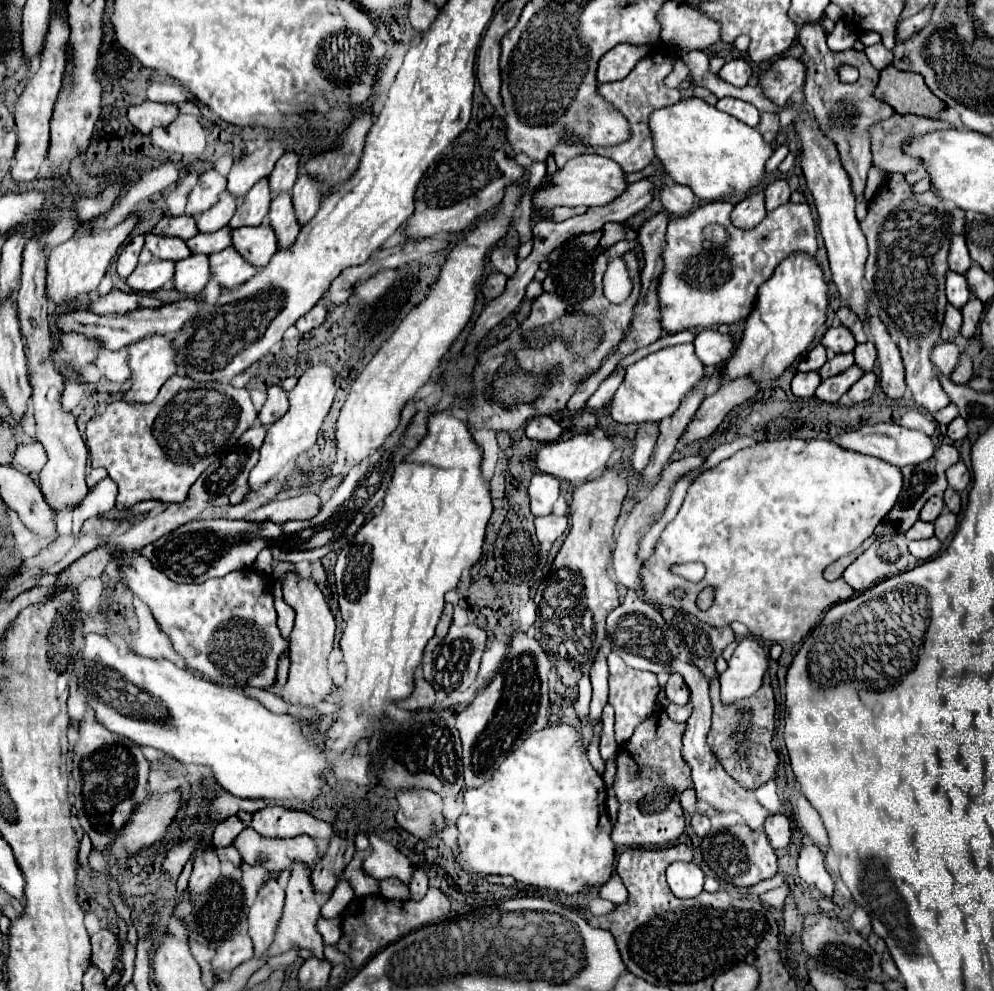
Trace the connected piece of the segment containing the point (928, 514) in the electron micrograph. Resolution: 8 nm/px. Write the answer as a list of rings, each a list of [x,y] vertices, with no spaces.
[[[934,496],[934,498],[930,498],[930,500],[924,504],[924,508],[922,508],[922,512],[920,512],[920,520],[924,520],[924,522],[934,522],[942,512],[944,512],[944,500],[942,500],[940,496]]]

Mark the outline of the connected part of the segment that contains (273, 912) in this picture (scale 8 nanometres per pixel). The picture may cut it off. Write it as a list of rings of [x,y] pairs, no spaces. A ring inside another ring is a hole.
[[[268,880],[260,888],[256,902],[248,914],[250,938],[254,942],[256,958],[266,956],[266,952],[274,940],[274,932],[280,922],[282,908],[284,908],[284,890],[280,888],[280,884],[276,880]]]

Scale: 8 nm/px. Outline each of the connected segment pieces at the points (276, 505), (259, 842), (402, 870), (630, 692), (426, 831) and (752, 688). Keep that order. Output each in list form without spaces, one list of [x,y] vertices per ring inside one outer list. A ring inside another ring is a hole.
[[[304,492],[290,498],[276,498],[260,506],[258,510],[246,514],[244,520],[254,522],[254,524],[262,524],[262,522],[282,524],[288,520],[308,520],[310,516],[318,512],[320,504],[322,500],[314,492]]]
[[[246,828],[236,840],[234,846],[242,854],[242,860],[246,864],[260,864],[270,872],[282,872],[292,862],[302,862],[306,866],[314,866],[322,852],[314,838],[302,834],[290,840],[268,840],[254,832],[252,828]]]
[[[370,836],[370,844],[372,844],[372,854],[368,858],[364,858],[364,862],[362,862],[364,874],[378,878],[378,880],[396,876],[404,884],[408,884],[410,876],[412,876],[410,860],[402,852],[392,848],[392,844],[384,842],[378,836]]]
[[[614,652],[608,654],[608,666],[610,666],[610,698],[608,698],[608,702],[616,710],[616,742],[624,744],[632,736],[634,728],[642,720],[646,720],[646,716],[650,716],[650,712],[654,708],[654,700],[658,698],[660,686],[652,672],[642,672],[642,670],[630,668]]]
[[[406,790],[398,792],[396,800],[400,804],[396,822],[420,840],[436,836],[446,820],[442,816],[442,798],[430,790]]]
[[[744,638],[736,646],[726,672],[720,674],[722,700],[728,704],[754,694],[762,686],[766,672],[768,672],[766,648],[762,648],[756,638]]]

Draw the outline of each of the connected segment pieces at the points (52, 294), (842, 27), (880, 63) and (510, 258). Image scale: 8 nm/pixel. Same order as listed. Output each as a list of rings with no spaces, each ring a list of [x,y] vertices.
[[[128,216],[122,224],[114,226],[112,230],[102,230],[92,234],[90,228],[80,228],[74,238],[68,242],[56,246],[52,250],[52,256],[48,260],[46,268],[46,298],[54,304],[70,304],[80,294],[88,294],[98,288],[102,276],[106,274],[112,258],[116,256],[120,244],[126,240],[126,236],[134,230],[138,222],[138,216]]]
[[[836,22],[836,28],[828,34],[828,48],[830,50],[850,50],[854,46],[854,42],[858,40],[858,36],[854,34],[854,30],[846,24],[846,22]]]
[[[866,46],[866,48],[864,48],[864,54],[866,54],[868,60],[874,64],[876,70],[884,70],[884,68],[890,64],[890,56],[892,56],[892,52],[886,52],[884,48],[876,52],[874,46]]]
[[[506,246],[494,248],[492,254],[490,254],[490,260],[492,260],[492,264],[496,266],[498,272],[502,272],[506,276],[514,276],[514,272],[516,272],[516,254],[510,248],[506,248]]]

